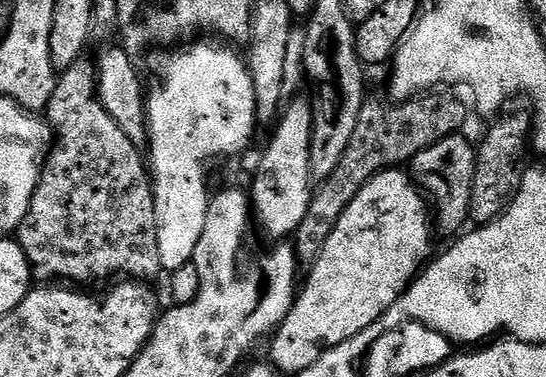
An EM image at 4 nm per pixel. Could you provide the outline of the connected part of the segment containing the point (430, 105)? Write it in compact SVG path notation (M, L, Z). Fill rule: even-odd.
M425 93L420 97L389 103L380 103L373 98L365 102L359 113L359 125L355 125L355 133L351 136L351 145L347 145L347 153L343 153L343 161L335 165L335 173L331 173L331 177L316 184L311 205L307 205L307 214L303 216L297 232L291 236L298 264L312 265L319 253L323 253L323 245L327 245L327 237L335 233L335 225L339 225L347 205L355 201L359 189L363 189L371 177L408 164L423 149L435 145L435 141L443 141L443 137L462 130L464 105L449 95L437 94L441 93Z

